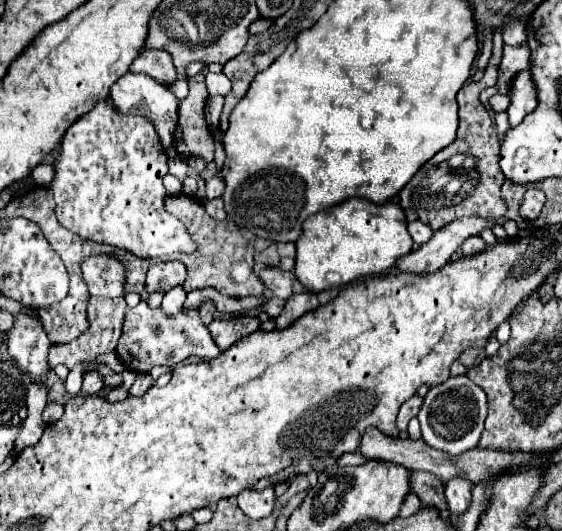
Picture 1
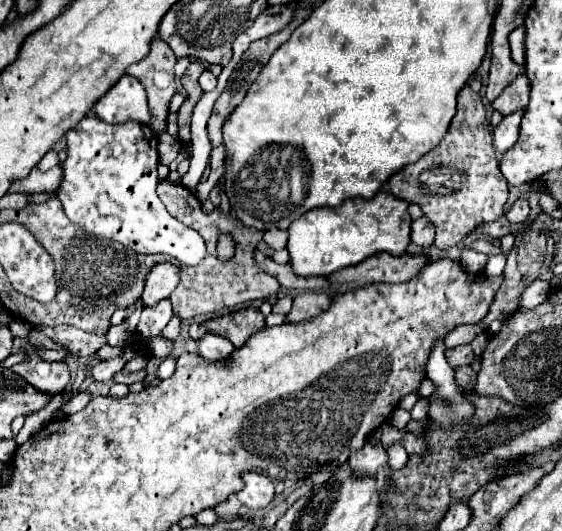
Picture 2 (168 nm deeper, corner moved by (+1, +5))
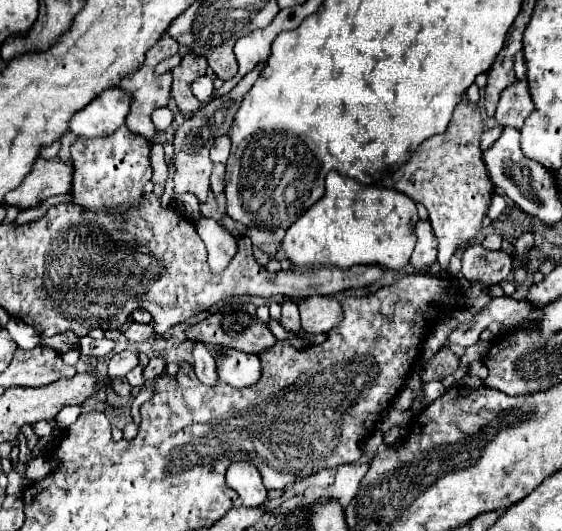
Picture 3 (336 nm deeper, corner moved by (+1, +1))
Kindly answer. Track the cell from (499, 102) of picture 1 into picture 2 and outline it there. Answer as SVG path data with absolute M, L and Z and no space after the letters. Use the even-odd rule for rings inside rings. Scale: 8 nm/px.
M521 75L511 85L507 85L507 89L491 105L503 115L509 115L517 109L525 109L527 101L529 101L529 79L527 75Z

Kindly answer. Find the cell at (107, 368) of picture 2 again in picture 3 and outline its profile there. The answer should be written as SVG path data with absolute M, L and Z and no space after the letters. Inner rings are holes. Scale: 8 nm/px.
M125 349L111 357L109 361L109 377L125 377L133 367L139 365L139 353Z

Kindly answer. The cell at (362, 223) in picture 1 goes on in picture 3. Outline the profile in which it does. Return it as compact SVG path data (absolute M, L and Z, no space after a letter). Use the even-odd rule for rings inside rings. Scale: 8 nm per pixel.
M329 173L325 195L287 229L281 247L293 265L381 265L399 271L413 253L417 221L415 203L407 195Z

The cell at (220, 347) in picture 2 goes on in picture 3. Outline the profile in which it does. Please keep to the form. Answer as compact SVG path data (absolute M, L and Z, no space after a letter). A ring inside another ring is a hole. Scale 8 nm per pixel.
M227 349L221 361L217 361L217 373L219 379L231 387L249 387L261 377L261 363L257 355Z

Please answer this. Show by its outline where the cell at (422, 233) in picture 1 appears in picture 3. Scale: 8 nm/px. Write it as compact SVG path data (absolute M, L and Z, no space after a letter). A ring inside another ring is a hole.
M419 221L415 233L417 233L417 245L409 263L417 271L427 271L429 265L437 261L437 237L431 231L429 221Z

